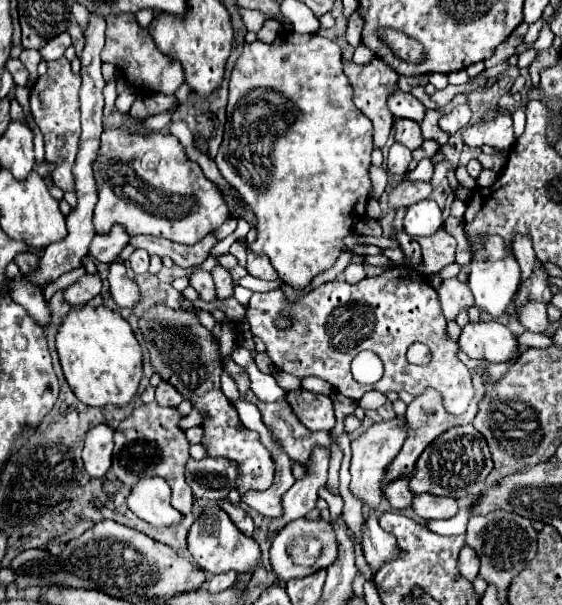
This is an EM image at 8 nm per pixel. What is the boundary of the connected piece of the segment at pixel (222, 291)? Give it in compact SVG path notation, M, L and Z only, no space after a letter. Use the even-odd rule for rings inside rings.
M216 265L210 273L212 273L212 279L214 279L214 283L216 283L216 295L218 295L218 299L232 297L234 281L232 281L230 273L228 273L222 265Z

